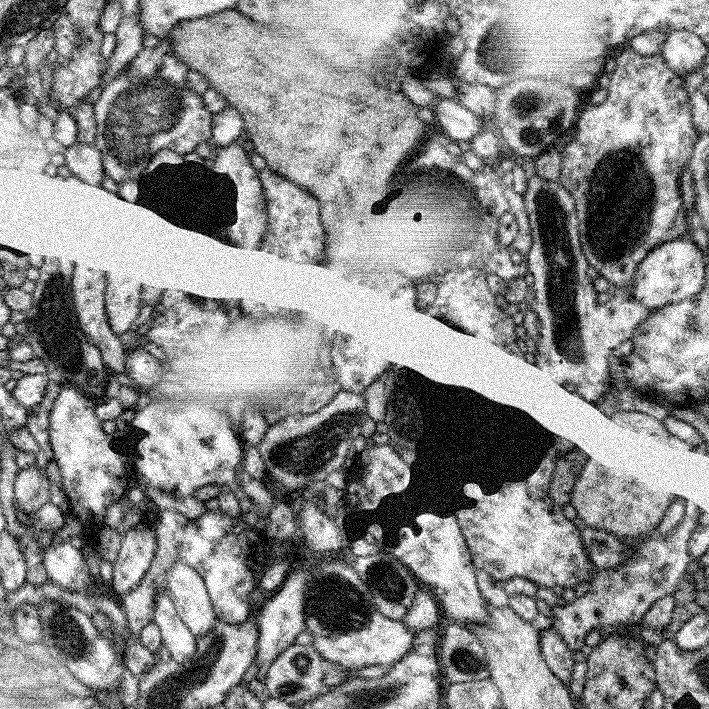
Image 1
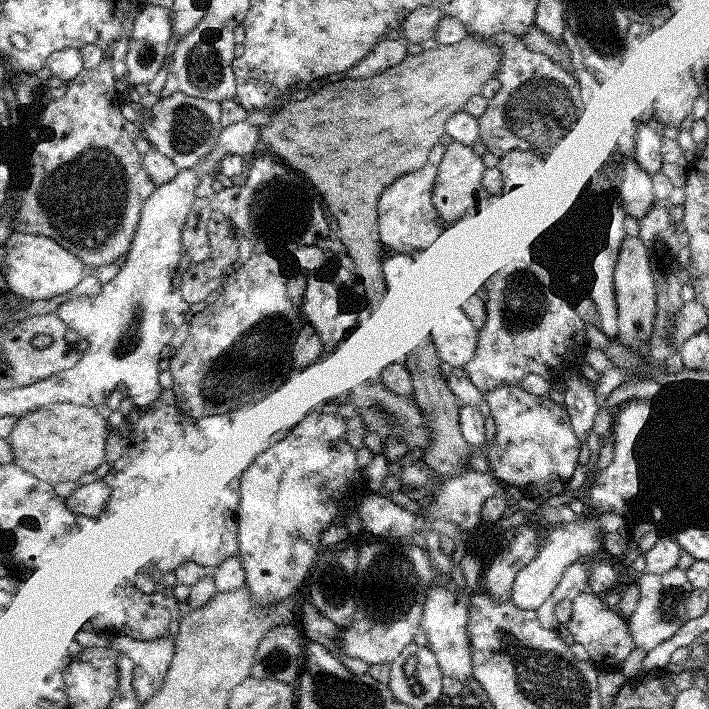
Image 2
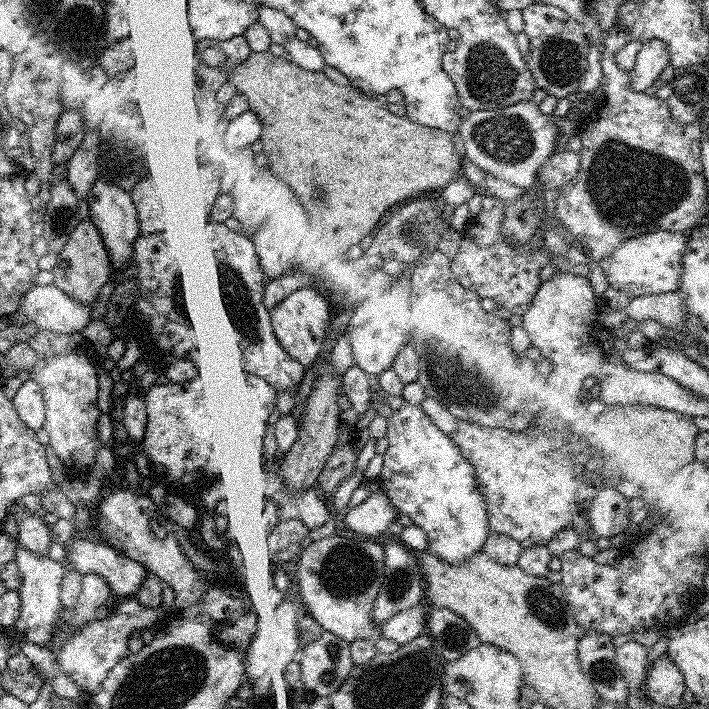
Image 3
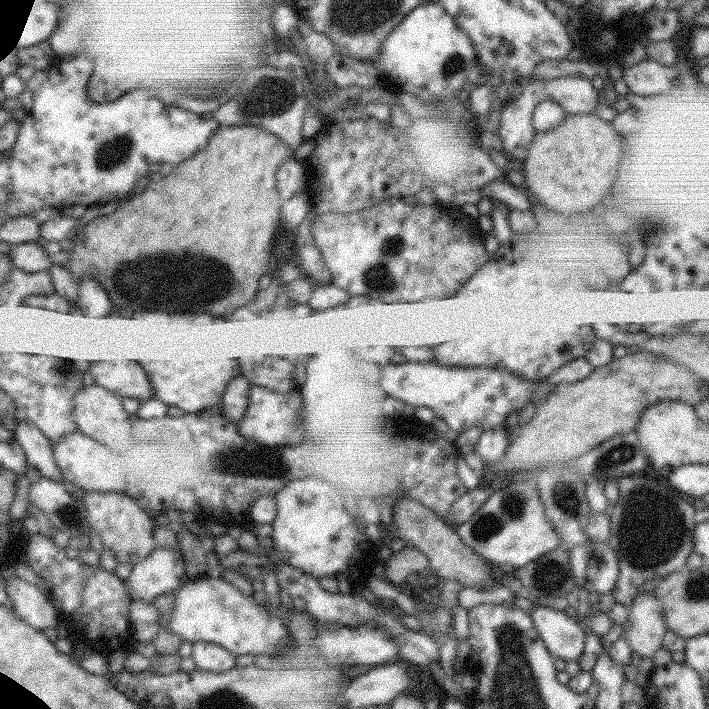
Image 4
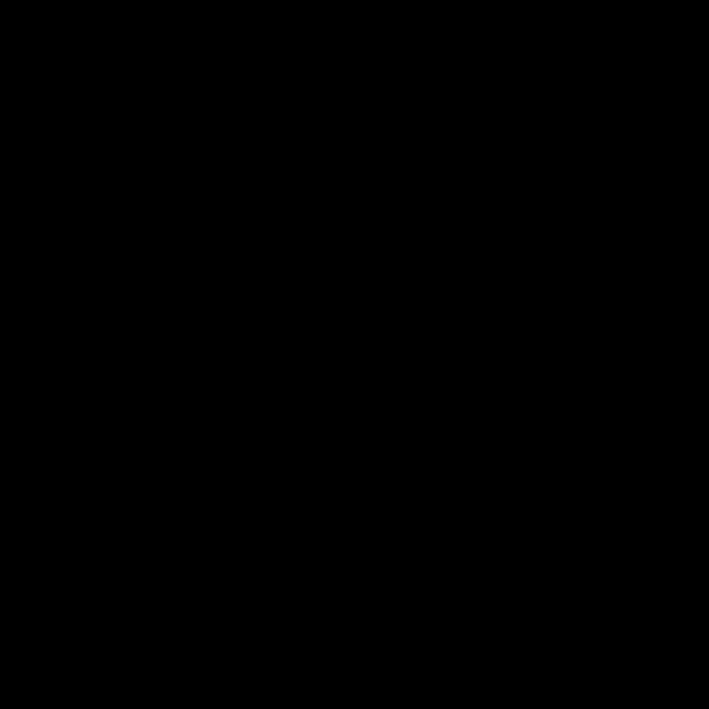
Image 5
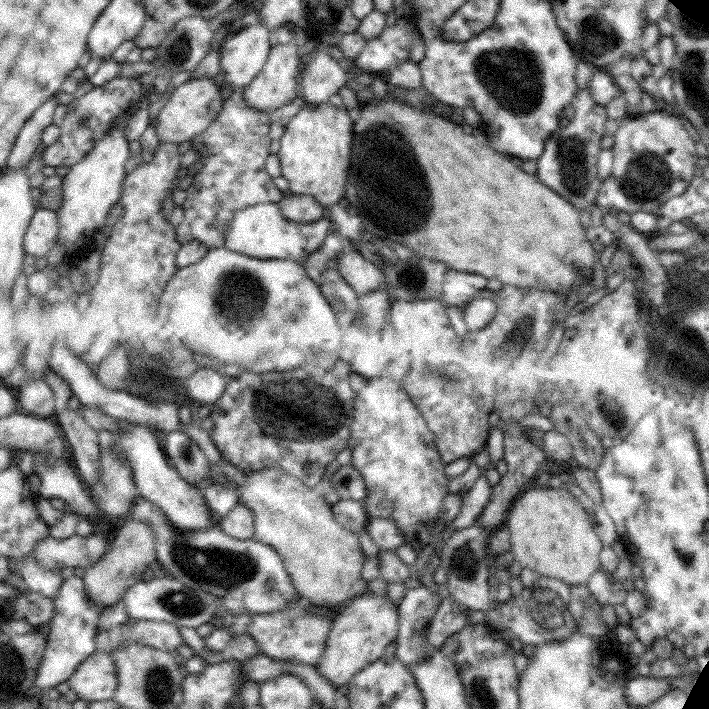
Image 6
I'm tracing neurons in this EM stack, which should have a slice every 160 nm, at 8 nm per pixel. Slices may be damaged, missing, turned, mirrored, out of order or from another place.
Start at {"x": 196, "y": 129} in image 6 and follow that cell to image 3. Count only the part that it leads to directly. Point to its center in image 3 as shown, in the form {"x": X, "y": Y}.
{"x": 86, "y": 265}

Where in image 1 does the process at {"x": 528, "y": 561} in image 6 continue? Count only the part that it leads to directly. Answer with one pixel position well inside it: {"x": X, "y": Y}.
{"x": 618, "y": 491}

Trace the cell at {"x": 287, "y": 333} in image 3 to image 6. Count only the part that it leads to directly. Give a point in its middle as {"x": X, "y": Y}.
{"x": 260, "y": 232}

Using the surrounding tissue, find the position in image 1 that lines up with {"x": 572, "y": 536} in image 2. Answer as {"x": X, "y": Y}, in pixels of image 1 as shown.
{"x": 145, "y": 529}

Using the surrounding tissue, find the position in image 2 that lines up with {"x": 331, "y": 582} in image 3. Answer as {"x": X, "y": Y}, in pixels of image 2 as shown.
{"x": 413, "y": 594}

